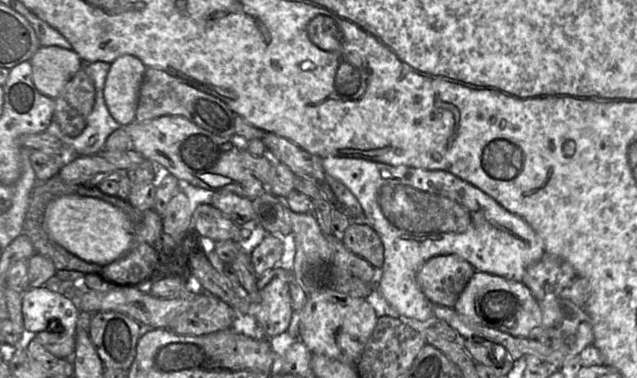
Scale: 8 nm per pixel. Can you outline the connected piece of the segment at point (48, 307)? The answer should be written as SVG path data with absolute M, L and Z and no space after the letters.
M45 286L26 289L21 298L26 336L47 330L53 320L62 326L62 331L58 333L76 336L81 311L71 299Z

